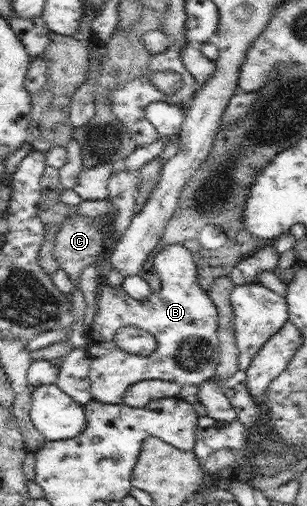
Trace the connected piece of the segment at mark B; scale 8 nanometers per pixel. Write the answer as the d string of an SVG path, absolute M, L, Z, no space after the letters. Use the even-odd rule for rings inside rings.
M168 244L157 249L154 270L160 277L160 291L150 293L147 300L133 300L122 286L112 287L103 278L100 301L91 328L87 331L87 353L90 357L90 390L94 401L118 404L126 389L146 379L174 381L180 386L200 386L212 379L219 361L218 316L208 291L198 282L198 268L191 252L182 245ZM136 326L156 338L156 349L150 355L124 351L116 345L116 329Z

